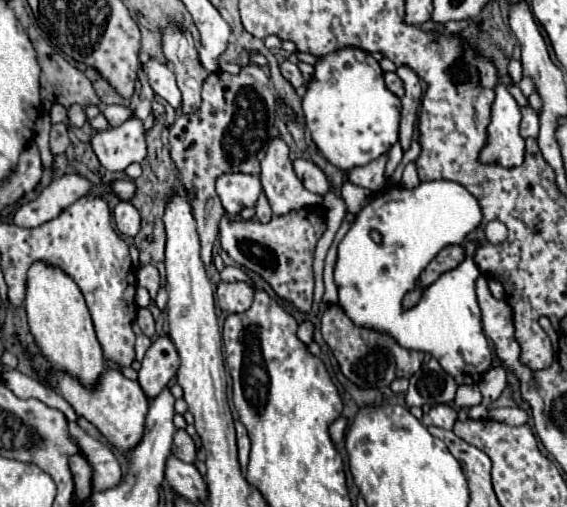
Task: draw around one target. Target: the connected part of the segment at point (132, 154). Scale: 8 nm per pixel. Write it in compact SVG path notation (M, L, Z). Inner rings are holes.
M131 116L119 128L107 128L91 138L91 146L103 168L117 172L147 156L145 130L141 118Z

